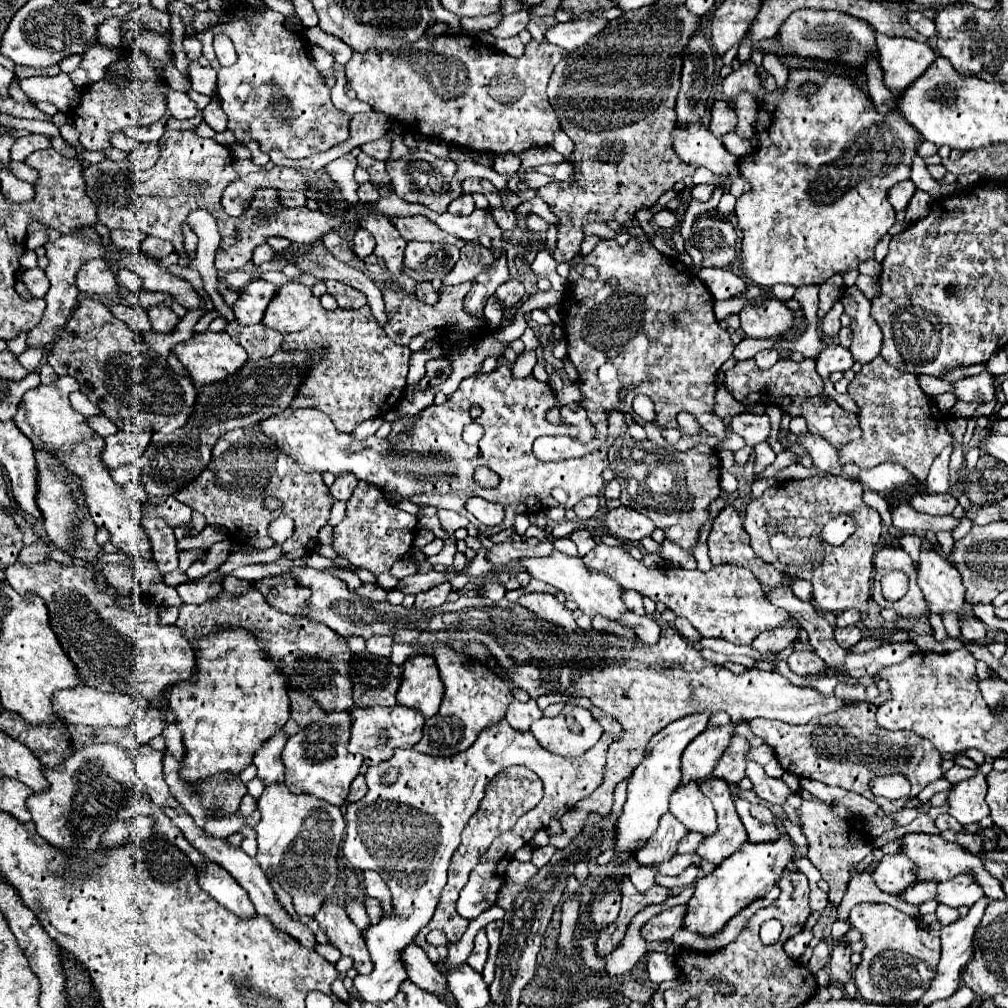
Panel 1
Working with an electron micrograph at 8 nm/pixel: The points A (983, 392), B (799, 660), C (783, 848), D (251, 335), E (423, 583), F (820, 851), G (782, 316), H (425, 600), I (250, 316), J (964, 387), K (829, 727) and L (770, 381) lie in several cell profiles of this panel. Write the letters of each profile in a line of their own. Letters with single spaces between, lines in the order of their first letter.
A J
B
C
D
E
F
G
H
I
K
L

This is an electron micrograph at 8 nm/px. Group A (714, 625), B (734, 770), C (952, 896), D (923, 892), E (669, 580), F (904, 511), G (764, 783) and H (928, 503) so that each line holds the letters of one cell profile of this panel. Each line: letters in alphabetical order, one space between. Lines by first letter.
A E
B
C
D
F
G
H

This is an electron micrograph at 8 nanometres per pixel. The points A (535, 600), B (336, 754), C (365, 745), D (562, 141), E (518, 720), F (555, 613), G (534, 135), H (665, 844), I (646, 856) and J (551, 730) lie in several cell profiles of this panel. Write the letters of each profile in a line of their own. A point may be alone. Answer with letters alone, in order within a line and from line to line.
A F
B
C
D
E
G
H I
J

